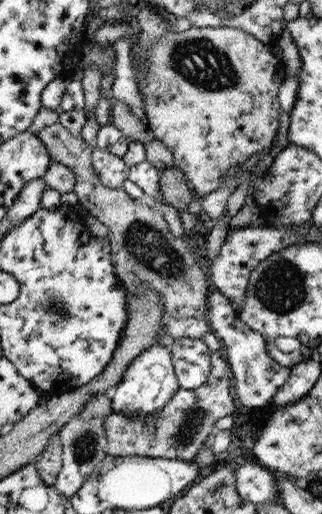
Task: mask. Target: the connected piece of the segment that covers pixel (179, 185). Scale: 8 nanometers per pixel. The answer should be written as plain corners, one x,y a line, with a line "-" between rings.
178,168
164,169
160,173
159,197
164,200
164,204
170,204
176,211
182,211
186,210
185,206
192,198
195,197
200,201
200,197
186,186
187,180

